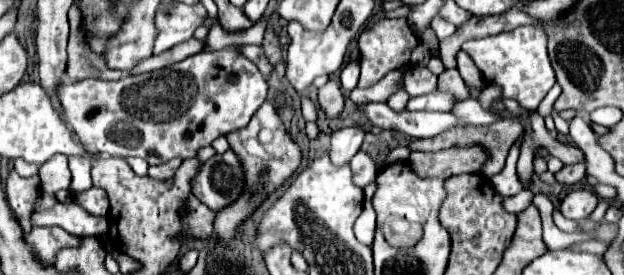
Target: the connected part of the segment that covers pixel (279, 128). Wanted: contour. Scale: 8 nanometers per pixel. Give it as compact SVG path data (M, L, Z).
M264 102L258 108L258 112L252 116L252 120L246 128L230 132L230 134L226 134L226 138L244 168L244 192L234 204L228 204L226 208L222 208L222 212L216 212L214 232L222 240L232 242L236 238L238 226L242 226L252 216L252 212L256 212L258 206L298 170L298 166L302 162L302 152L300 152L300 146L290 138L288 130L284 128L280 116L276 114L274 106L270 102Z

